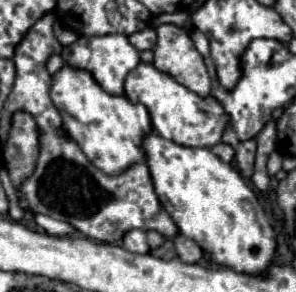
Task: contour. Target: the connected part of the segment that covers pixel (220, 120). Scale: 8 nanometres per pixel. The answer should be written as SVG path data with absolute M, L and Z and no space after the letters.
M139 63L133 71L129 71L125 79L125 95L149 109L153 129L161 137L185 147L213 147L221 141L221 133L229 125L229 117L217 99L203 99L195 95L193 91L179 85L171 75L157 71L149 63Z

